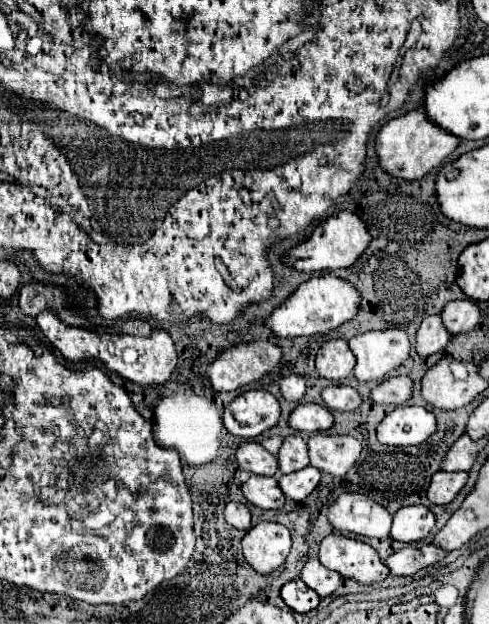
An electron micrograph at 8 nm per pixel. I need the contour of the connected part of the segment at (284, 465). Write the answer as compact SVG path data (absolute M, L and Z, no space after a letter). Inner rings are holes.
M299 435L285 437L285 441L277 453L277 461L279 461L279 471L275 477L281 477L281 475L307 467L309 455L307 455L307 443L303 441L303 437L299 437Z

